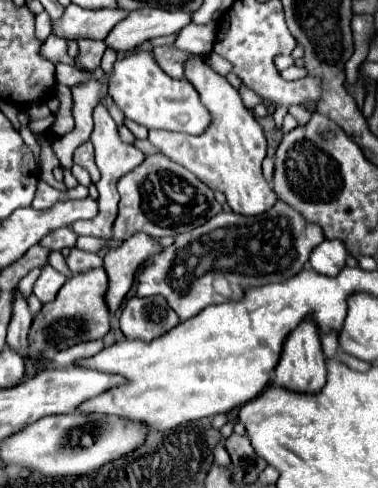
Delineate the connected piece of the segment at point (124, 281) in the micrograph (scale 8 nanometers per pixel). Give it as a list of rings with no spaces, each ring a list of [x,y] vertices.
[[[143,233],[133,235],[131,239],[123,241],[115,249],[109,249],[109,253],[103,259],[105,261],[103,267],[109,277],[109,287],[105,293],[109,313],[115,313],[119,309],[123,297],[129,293],[137,267],[159,251],[161,251],[161,247],[155,243],[155,239],[151,239],[149,235],[143,235]]]

